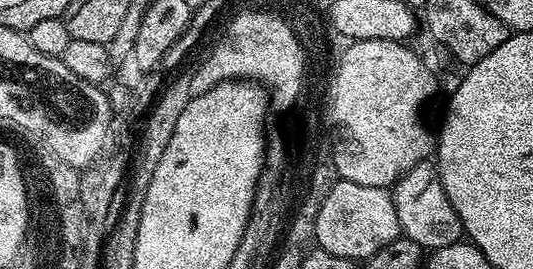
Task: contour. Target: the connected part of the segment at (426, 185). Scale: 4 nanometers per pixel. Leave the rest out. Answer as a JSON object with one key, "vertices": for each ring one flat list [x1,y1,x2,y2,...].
{"vertices":[[426,159,411,167,411,171,403,174,392,186,391,192,402,234,419,243,422,249,432,251,462,240,461,220,455,207,451,207,451,199,447,199,447,191,443,191,439,171,432,160]]}

